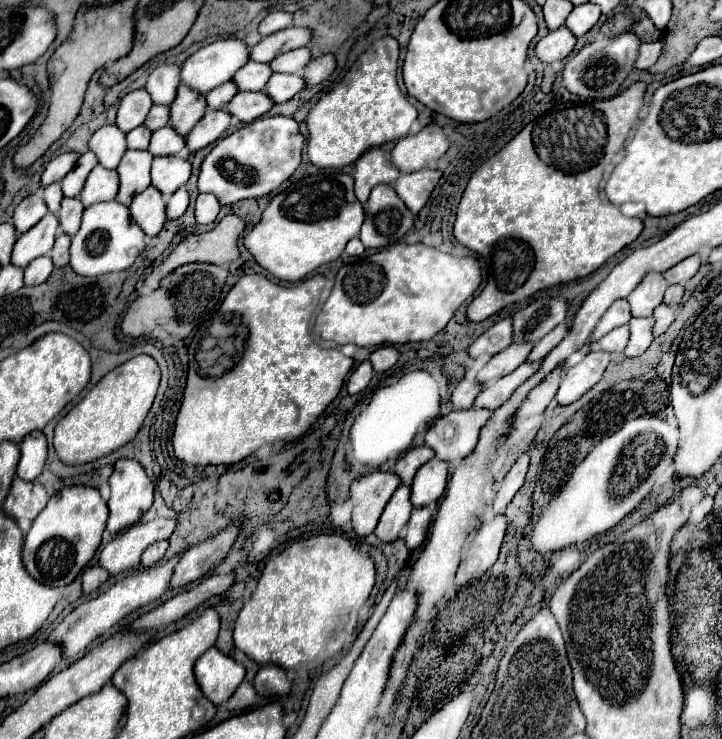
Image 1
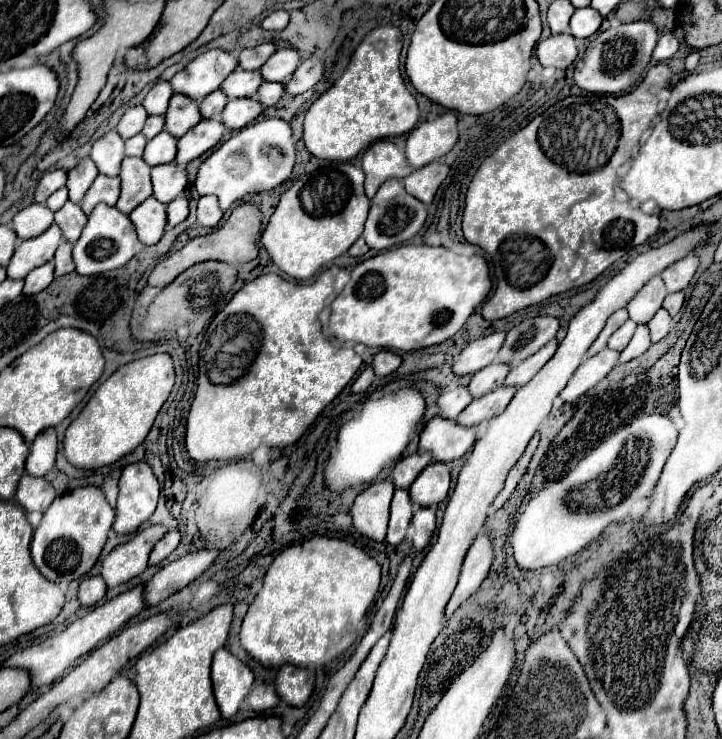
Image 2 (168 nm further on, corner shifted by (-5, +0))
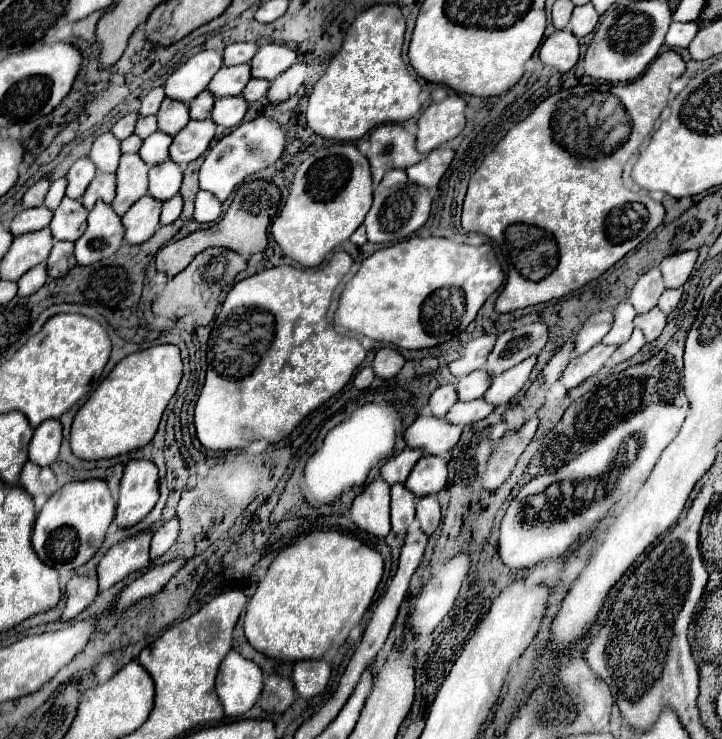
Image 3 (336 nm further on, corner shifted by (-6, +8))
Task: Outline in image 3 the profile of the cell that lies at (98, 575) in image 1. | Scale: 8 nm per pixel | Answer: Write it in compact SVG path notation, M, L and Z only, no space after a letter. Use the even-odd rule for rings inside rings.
M72 576L70 582L66 584L66 606L60 616L62 622L68 622L76 618L84 608L90 606L90 602L98 594L98 580L96 578L86 578L86 576Z

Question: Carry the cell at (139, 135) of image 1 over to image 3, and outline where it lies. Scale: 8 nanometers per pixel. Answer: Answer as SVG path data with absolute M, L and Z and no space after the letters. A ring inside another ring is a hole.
M132 134L132 136L128 136L126 140L120 142L122 154L134 154L134 152L140 150L140 146L142 146L142 140L140 140L136 134Z

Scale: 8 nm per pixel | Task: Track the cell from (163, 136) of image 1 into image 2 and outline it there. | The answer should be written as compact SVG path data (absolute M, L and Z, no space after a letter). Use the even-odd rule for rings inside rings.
M163 130L147 142L143 158L149 166L157 166L157 164L173 162L175 154L177 154L177 138L173 138L167 130Z

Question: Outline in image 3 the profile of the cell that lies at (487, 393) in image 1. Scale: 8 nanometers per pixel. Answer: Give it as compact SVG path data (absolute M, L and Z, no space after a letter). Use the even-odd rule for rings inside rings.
M476 398L476 400L470 400L470 402L456 402L448 410L446 420L450 424L466 426L466 424L472 424L472 422L478 422L478 420L486 418L492 410L494 410L494 406L484 402L484 398Z

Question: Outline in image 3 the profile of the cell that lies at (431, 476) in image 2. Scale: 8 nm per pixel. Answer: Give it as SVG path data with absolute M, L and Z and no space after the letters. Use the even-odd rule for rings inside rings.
M424 454L414 470L410 472L410 478L406 480L406 488L414 496L428 496L434 492L440 492L446 486L446 462L440 456L428 456Z

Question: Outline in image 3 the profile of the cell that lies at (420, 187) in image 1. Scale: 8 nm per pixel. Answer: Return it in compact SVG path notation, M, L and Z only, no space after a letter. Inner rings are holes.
M436 148L430 154L426 154L418 164L410 166L406 170L406 174L414 184L420 184L420 186L426 186L428 190L434 190L438 186L440 178L444 176L444 172L448 170L452 158L454 158L454 150Z

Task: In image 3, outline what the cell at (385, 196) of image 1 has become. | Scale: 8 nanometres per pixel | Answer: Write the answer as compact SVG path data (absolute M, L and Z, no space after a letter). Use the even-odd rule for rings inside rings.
M388 170L386 178L374 190L374 204L364 218L366 234L370 242L400 242L422 228L430 216L432 196L424 186L418 186L408 180L404 170Z

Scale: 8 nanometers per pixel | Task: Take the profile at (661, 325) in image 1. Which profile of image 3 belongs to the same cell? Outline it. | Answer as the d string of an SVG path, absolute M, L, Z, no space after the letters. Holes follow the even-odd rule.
M652 308L650 312L636 316L634 324L636 324L636 328L640 328L644 332L646 342L652 342L662 334L662 330L666 326L666 314L660 308Z

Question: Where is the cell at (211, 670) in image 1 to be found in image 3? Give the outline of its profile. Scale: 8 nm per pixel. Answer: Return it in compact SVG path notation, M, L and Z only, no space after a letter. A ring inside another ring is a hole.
M232 650L220 664L216 678L216 692L224 706L226 716L246 714L262 694L262 670L252 660L242 658Z

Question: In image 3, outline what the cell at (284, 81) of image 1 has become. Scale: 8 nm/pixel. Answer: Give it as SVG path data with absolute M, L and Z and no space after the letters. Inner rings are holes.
M252 78L252 80L246 84L246 90L242 90L242 98L244 98L246 102L250 102L250 104L252 104L252 102L258 102L258 100L262 100L262 98L266 96L268 86L270 86L270 82Z

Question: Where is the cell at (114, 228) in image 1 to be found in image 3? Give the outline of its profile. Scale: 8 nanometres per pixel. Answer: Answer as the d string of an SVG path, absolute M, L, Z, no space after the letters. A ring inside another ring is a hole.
M98 202L88 214L86 232L76 240L76 262L80 266L88 266L112 256L122 246L122 234L124 228L120 216L114 214L108 204Z

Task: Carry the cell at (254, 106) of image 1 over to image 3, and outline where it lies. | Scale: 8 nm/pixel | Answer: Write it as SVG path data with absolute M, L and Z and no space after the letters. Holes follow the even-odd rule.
M242 96L234 98L218 98L212 108L212 122L222 128L234 128L242 122L244 114L248 110L248 104Z

